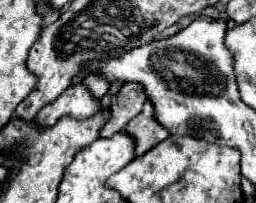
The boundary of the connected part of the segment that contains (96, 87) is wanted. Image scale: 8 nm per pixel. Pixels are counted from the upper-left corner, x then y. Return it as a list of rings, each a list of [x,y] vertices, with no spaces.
[[[89,75],[89,77],[85,77],[83,79],[83,83],[91,89],[91,93],[95,95],[95,97],[103,97],[105,93],[107,93],[107,89],[109,89],[109,81],[103,81],[103,77],[99,77],[99,75]]]

